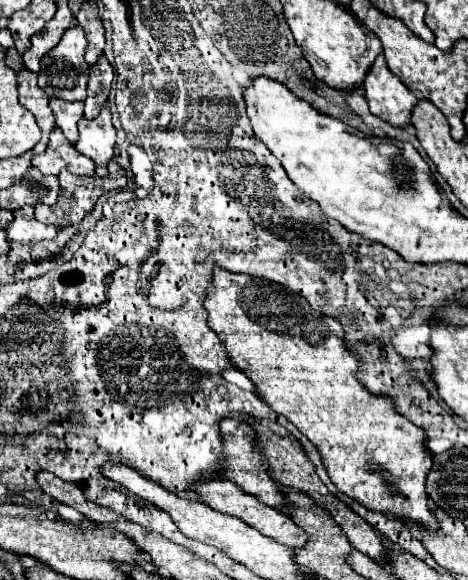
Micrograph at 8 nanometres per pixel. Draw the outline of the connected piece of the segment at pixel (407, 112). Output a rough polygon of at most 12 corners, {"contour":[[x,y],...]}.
{"contour":[[379,55],[365,79],[373,115],[411,125],[417,97]]}

